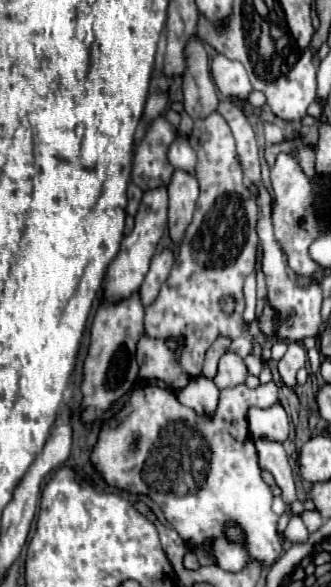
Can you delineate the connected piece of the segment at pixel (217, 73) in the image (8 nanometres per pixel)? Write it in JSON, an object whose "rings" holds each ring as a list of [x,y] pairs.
{"rings":[[[216,55],[212,59],[212,77],[222,91],[222,95],[248,99],[248,93],[252,91],[250,79],[246,75],[246,69],[242,63],[228,59],[226,55]]]}

